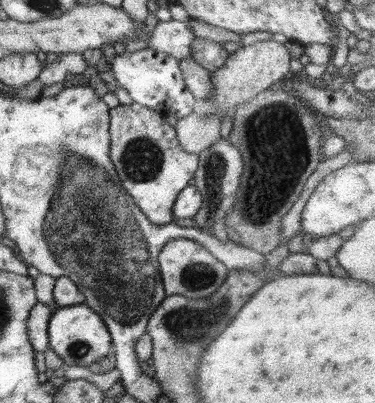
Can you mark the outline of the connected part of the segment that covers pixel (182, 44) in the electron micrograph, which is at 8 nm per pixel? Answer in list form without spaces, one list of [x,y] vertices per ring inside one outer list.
[[[170,20],[157,25],[148,39],[148,47],[181,59],[191,59],[191,43],[197,38],[189,30],[188,22]]]

